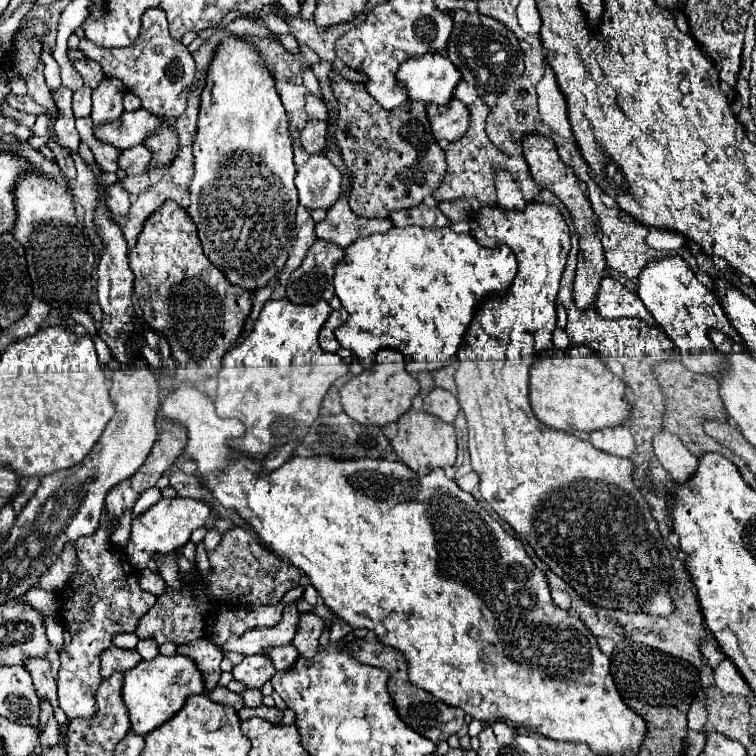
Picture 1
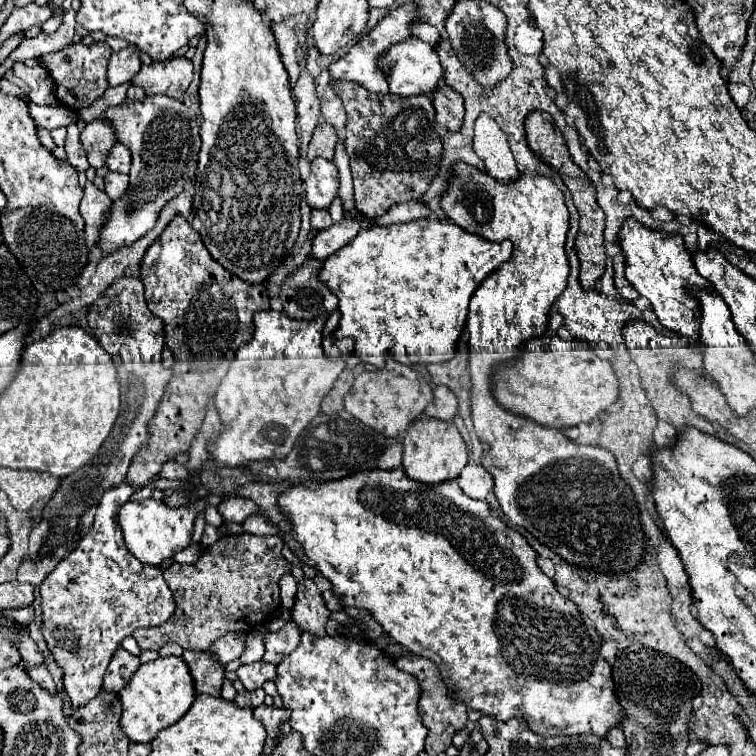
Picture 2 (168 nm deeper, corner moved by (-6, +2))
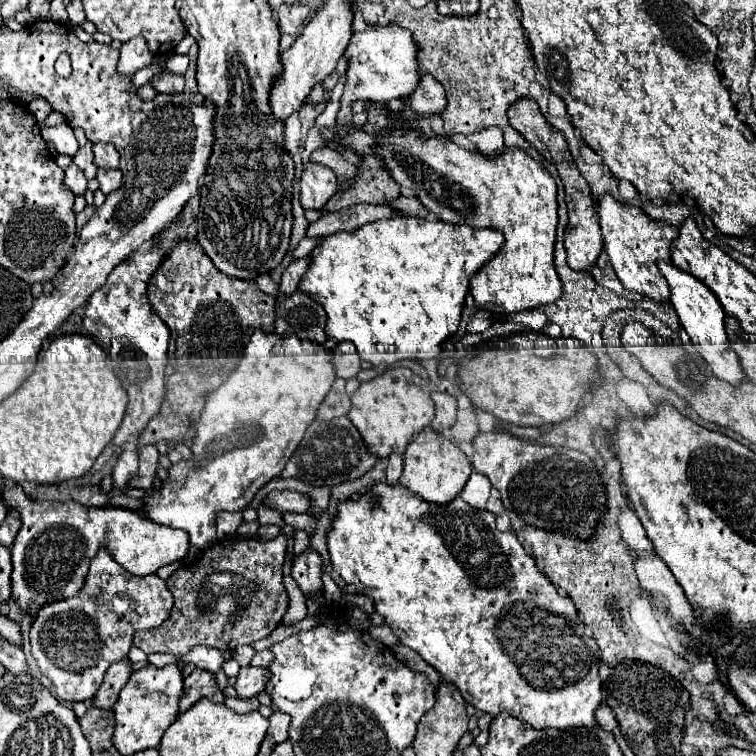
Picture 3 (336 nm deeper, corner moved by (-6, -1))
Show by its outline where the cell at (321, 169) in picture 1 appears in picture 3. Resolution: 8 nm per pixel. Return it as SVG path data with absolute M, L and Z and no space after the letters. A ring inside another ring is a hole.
M309 162L299 180L299 200L303 208L319 210L337 192L337 188L339 184L331 168Z

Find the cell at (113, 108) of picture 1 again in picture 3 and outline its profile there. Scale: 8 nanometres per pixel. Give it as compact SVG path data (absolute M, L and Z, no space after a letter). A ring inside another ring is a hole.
M137 36L137 38L123 42L117 70L121 74L133 76L137 70L149 66L153 62L153 58L155 58L155 54L147 48L147 42L143 40L143 36Z

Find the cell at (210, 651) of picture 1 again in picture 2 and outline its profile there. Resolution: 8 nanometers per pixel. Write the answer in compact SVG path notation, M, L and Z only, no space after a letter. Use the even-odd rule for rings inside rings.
M187 649L183 653L183 661L189 665L197 693L221 697L225 669L223 669L223 665L219 665L219 661L215 661L215 657L211 657L211 653Z

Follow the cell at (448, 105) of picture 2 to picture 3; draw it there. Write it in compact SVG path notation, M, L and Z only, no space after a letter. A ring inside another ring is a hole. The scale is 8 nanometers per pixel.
M419 72L419 88L411 92L411 96L403 98L417 114L433 116L441 114L445 108L445 92L427 72Z

